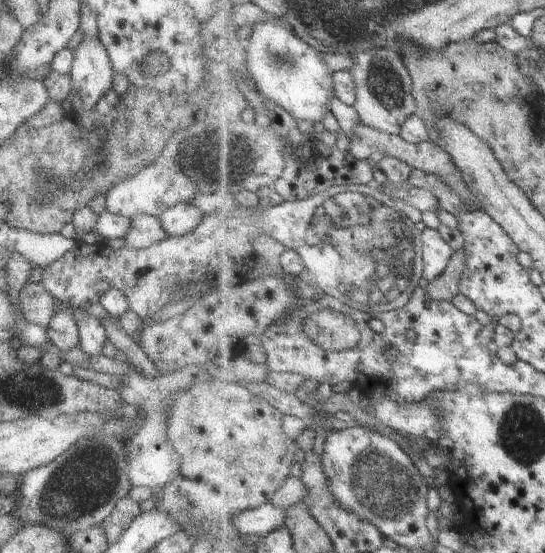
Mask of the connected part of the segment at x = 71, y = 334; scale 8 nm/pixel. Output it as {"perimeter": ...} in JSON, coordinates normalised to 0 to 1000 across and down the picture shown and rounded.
{"perimeter":[[[106,555],[84,590],[86,615],[106,633],[125,635],[145,626],[145,600],[127,559]]]}

